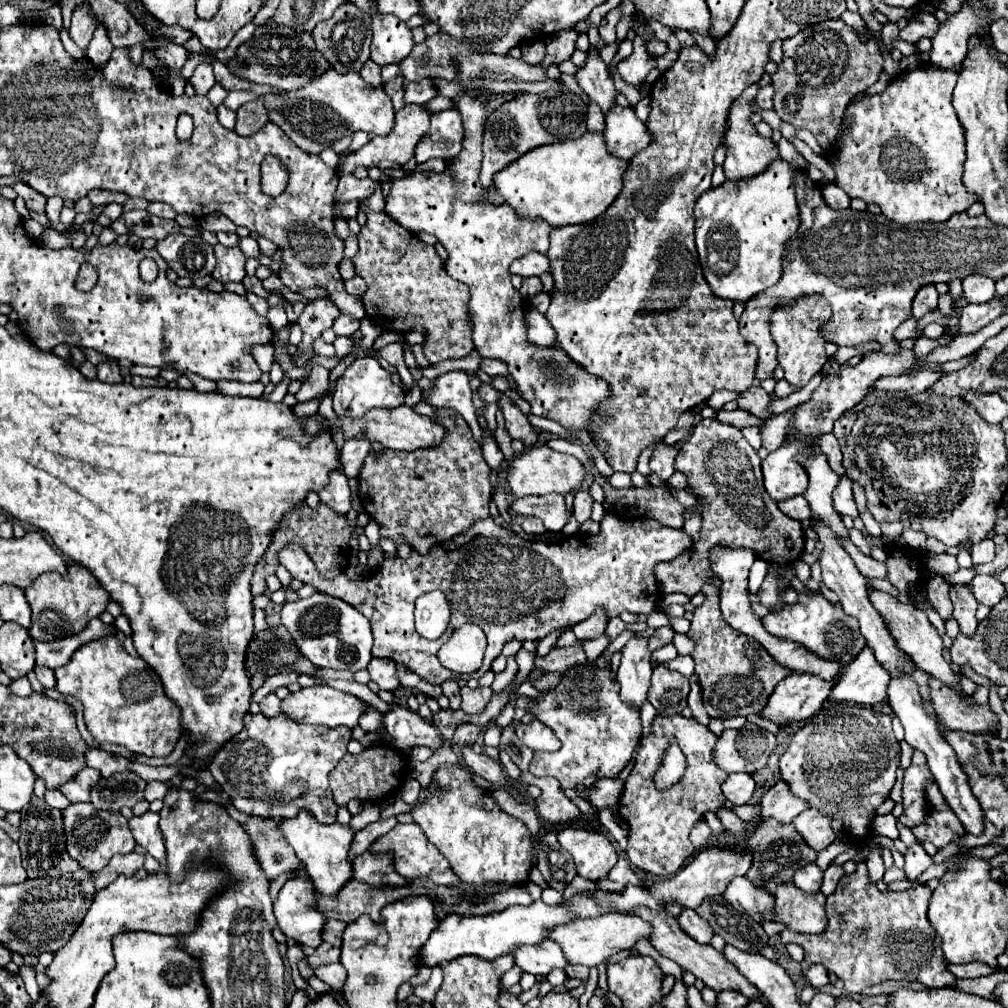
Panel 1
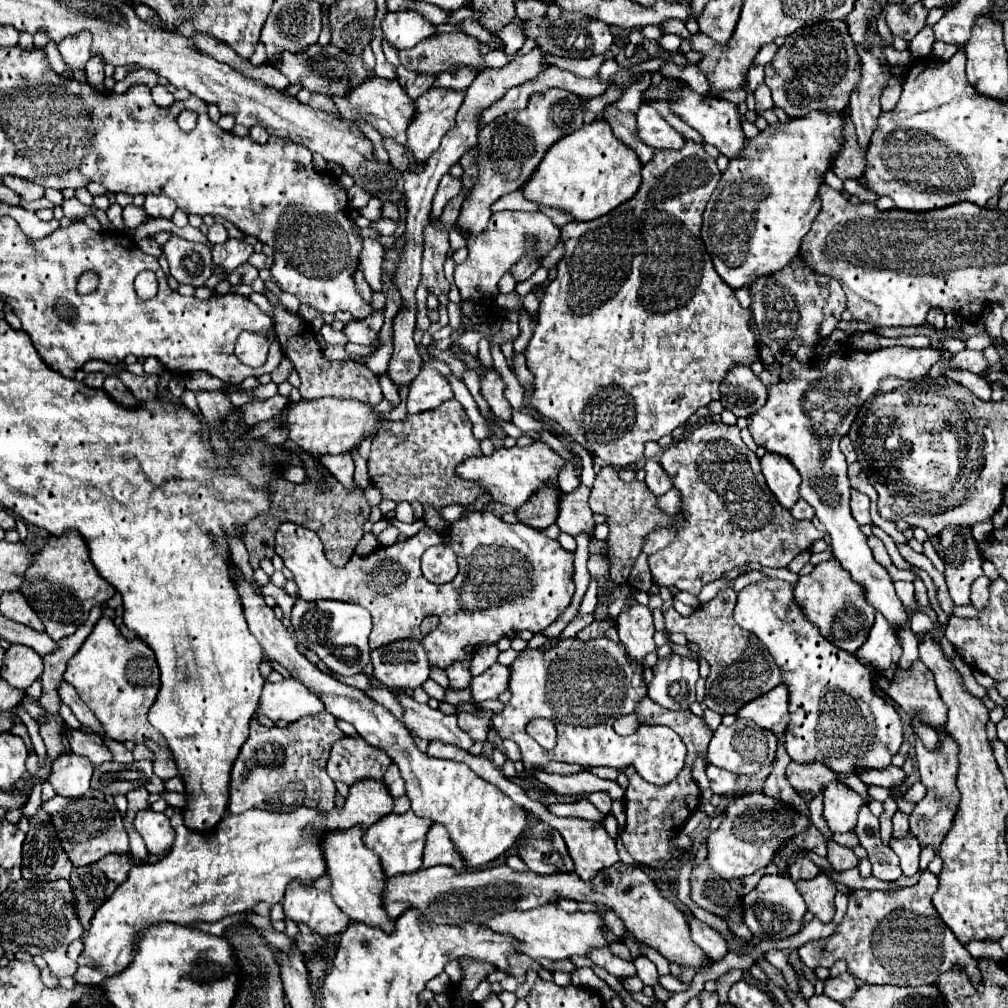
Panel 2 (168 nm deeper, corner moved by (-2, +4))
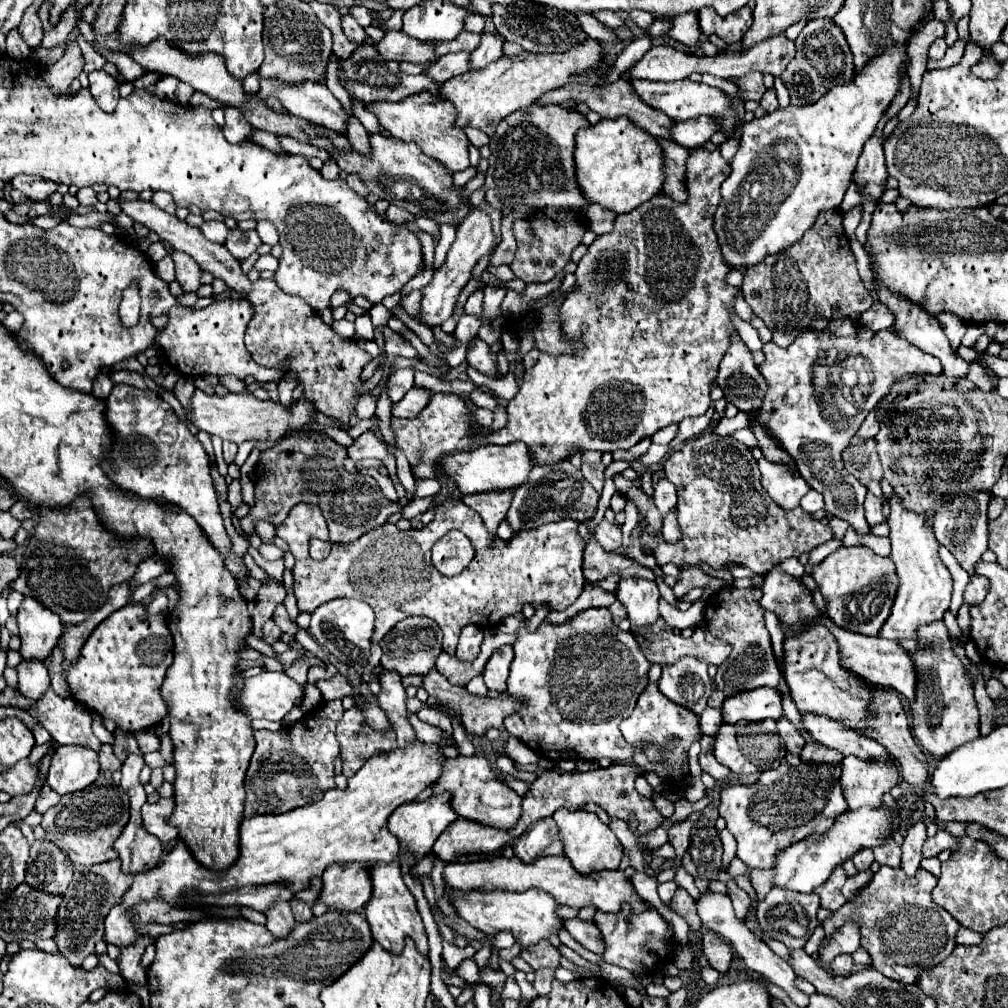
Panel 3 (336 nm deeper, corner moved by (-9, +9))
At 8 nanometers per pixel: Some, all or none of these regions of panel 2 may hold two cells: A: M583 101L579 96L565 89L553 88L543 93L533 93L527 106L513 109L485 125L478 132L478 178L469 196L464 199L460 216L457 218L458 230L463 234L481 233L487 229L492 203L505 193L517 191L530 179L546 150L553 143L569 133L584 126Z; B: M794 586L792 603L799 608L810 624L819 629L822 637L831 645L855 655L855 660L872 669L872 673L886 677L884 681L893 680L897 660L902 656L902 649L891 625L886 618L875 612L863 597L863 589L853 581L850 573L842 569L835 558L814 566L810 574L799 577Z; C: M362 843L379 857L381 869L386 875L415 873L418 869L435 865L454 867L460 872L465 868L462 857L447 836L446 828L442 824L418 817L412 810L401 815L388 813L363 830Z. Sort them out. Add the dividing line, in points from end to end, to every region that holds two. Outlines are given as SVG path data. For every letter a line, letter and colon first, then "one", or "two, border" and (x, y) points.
A: one
B: two, border (875, 612), (871, 628), (865, 640), (857, 651), (853, 653)
C: two, border (433, 822), (426, 830), (424, 836), (421, 858), (422, 867)

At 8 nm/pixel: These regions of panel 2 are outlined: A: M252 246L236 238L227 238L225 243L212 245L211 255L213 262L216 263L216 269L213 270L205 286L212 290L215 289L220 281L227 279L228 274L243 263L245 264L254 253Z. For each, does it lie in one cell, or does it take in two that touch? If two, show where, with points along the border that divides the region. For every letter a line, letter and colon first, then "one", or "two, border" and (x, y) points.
A: one

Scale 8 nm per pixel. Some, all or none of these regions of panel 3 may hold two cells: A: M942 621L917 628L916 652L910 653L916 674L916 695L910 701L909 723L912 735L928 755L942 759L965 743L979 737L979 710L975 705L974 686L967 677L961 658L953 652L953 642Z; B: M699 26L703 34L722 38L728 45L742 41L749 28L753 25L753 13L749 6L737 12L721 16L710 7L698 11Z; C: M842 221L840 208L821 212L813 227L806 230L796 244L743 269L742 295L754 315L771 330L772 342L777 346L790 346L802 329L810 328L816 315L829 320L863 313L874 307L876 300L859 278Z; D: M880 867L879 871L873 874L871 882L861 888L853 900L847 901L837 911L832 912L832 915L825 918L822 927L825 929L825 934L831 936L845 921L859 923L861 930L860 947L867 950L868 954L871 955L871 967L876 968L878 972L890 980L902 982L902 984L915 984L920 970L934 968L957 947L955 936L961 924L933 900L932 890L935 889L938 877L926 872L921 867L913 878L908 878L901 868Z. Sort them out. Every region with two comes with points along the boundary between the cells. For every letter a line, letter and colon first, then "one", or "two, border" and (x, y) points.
A: one
B: one
C: one
D: one

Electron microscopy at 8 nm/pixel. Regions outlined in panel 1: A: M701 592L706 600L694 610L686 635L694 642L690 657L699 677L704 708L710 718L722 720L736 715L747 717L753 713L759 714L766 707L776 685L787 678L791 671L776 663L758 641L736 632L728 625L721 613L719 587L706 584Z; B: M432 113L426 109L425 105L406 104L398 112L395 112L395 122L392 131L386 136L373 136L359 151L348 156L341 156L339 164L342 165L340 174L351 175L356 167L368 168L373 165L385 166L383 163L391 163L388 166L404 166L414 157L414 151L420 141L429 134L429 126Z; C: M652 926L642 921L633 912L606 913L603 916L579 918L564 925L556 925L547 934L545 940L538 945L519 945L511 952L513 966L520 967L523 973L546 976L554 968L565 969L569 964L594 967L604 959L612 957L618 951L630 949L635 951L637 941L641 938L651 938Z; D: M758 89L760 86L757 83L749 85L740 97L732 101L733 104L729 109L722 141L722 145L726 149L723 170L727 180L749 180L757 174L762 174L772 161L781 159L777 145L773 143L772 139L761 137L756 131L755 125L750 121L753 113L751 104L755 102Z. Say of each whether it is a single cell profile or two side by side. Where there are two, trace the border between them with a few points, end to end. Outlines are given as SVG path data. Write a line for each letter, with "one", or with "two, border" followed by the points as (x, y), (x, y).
A: one
B: one
C: two, border (545, 940), (553, 940), (559, 946), (568, 964)
D: one

